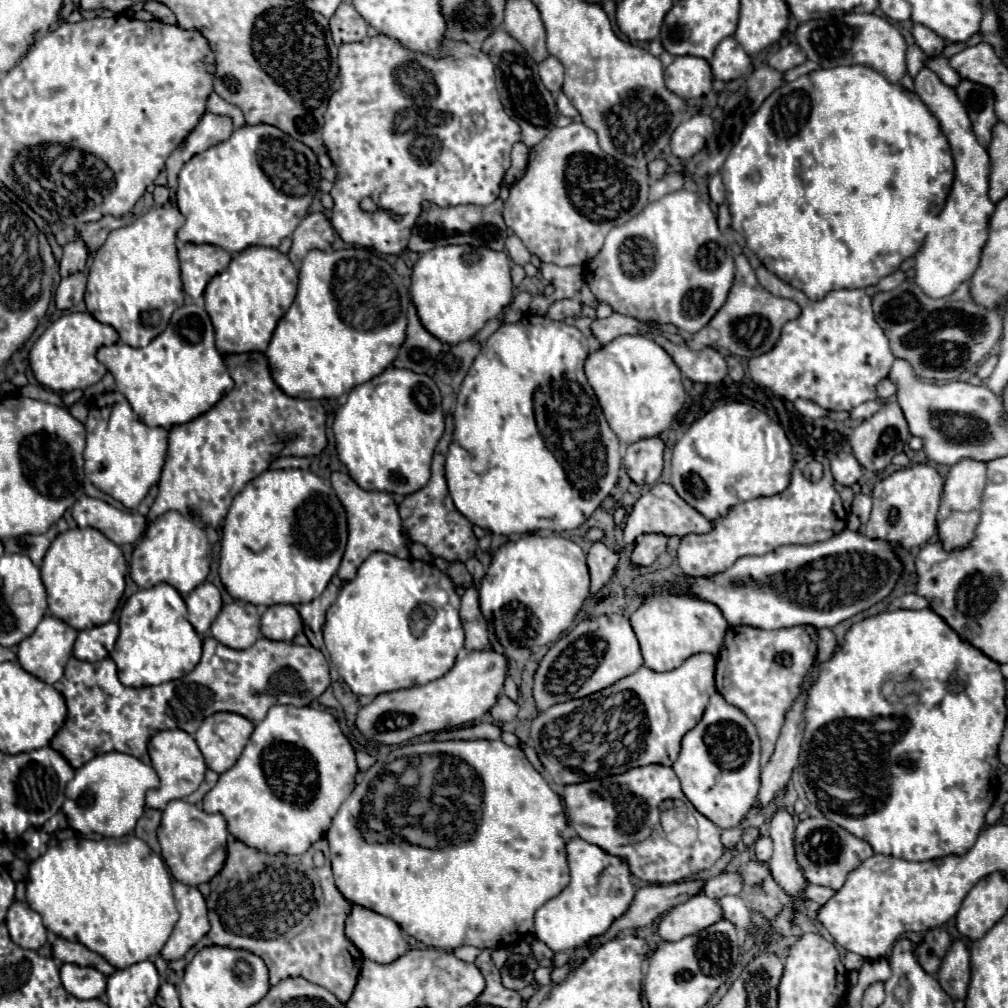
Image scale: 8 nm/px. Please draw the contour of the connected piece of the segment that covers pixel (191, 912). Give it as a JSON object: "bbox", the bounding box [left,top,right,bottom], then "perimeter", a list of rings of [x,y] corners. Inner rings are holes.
{"bbox":[160,882,210,962],"perimeter":[[[174,882],[174,898],[180,920],[176,922],[174,932],[170,934],[168,942],[160,952],[166,962],[182,958],[210,930],[206,900],[198,888]]]}

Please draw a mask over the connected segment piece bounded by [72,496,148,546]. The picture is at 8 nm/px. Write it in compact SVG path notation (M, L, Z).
M82 496L72 506L72 518L80 528L96 528L118 546L134 544L148 526L146 516L138 514L136 510L120 510L90 496Z

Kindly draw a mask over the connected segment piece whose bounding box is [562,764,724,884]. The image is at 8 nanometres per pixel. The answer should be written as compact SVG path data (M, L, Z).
M648 764L630 768L624 774L608 776L604 780L568 784L564 786L562 800L566 806L568 822L582 840L602 848L608 854L624 858L630 866L632 876L648 884L680 882L712 868L714 862L724 854L720 828L706 816L702 816L694 806L690 806L690 812L698 822L698 840L690 848L680 848L666 838L664 830L660 828L660 802L682 800L688 804L688 798L684 796L680 782L670 766Z

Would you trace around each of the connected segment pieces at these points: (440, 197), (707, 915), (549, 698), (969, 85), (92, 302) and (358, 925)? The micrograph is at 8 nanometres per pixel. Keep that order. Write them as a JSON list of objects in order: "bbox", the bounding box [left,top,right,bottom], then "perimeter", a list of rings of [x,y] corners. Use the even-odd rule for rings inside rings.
[{"bbox":[322,34,520,254],"perimeter":[[[376,34],[374,38],[370,38],[368,44],[362,42],[352,42],[352,44],[342,44],[338,50],[338,68],[340,68],[340,88],[332,92],[330,100],[328,100],[328,110],[324,116],[324,128],[322,128],[322,140],[324,146],[328,150],[328,156],[334,162],[336,168],[336,180],[334,180],[334,188],[330,190],[332,198],[334,198],[334,208],[330,212],[330,222],[334,232],[352,246],[362,246],[362,248],[372,248],[376,252],[382,254],[400,254],[406,244],[408,244],[408,232],[412,230],[412,224],[416,222],[416,216],[420,214],[420,206],[424,200],[434,202],[442,208],[448,206],[458,206],[458,204],[476,204],[476,206],[486,206],[492,204],[498,194],[500,194],[500,182],[510,166],[510,148],[512,144],[520,142],[520,126],[504,112],[500,98],[496,96],[496,86],[494,86],[494,72],[492,72],[492,62],[488,60],[488,56],[484,56],[484,52],[480,48],[474,48],[470,44],[464,42],[456,42],[450,38],[442,38],[438,54],[430,56],[424,52],[414,52],[406,46],[400,44],[400,40],[390,38],[386,34]],[[362,198],[372,198],[378,204],[378,212],[364,212],[360,208],[360,200]],[[388,210],[398,212],[402,216],[400,222],[392,220],[388,216]]]},{"bbox":[658,896,724,942],"perimeter":[[[692,896],[684,904],[678,904],[676,908],[668,910],[658,924],[658,934],[666,942],[682,940],[684,936],[696,934],[708,926],[712,926],[716,920],[724,918],[720,912],[720,906],[716,900],[706,896]]]},{"bbox":[534,614,644,712],"perimeter":[[[610,614],[582,620],[542,658],[534,676],[536,706],[542,712],[554,704],[594,694],[602,688],[612,686],[620,678],[634,674],[640,664],[644,664],[644,660],[628,618],[620,614]]]},{"bbox":[954,80,996,148],"perimeter":[[[960,80],[960,84],[954,90],[966,108],[968,118],[972,120],[972,130],[978,142],[984,148],[988,148],[992,140],[992,124],[996,124],[992,92],[988,92],[988,88],[974,84],[970,80]]]},{"bbox":[86,206,184,346],"perimeter":[[[174,206],[150,208],[134,224],[112,230],[94,254],[89,268],[88,286],[86,286],[86,306],[88,312],[102,324],[110,324],[120,334],[120,340],[128,346],[148,346],[152,338],[164,332],[170,322],[170,316],[176,308],[184,304],[184,290],[180,276],[180,264],[176,248],[177,232],[184,224],[184,216]]]},{"bbox":[346,906,408,964],"perimeter":[[[352,906],[346,918],[346,936],[364,958],[380,964],[388,964],[408,950],[400,926],[364,906]]]}]

